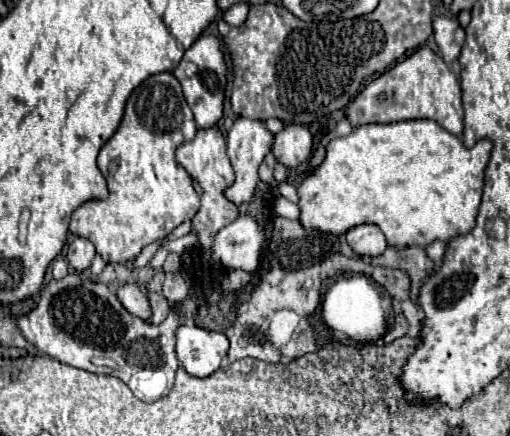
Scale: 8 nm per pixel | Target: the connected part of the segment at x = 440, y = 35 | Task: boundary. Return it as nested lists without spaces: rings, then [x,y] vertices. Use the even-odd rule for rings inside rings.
[[[438,16],[438,18],[434,18],[434,38],[440,48],[442,58],[450,64],[452,60],[456,60],[460,56],[466,34],[456,18]]]

